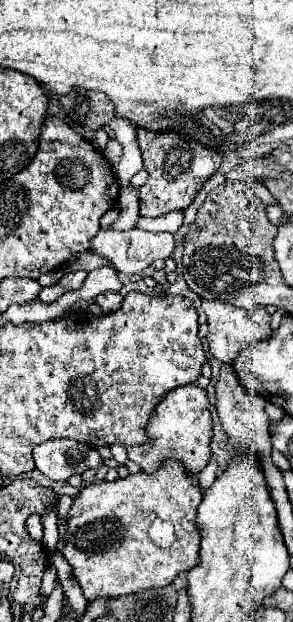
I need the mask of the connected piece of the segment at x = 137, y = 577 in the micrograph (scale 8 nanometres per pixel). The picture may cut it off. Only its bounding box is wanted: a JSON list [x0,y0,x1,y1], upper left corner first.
[60,459,204,603]

